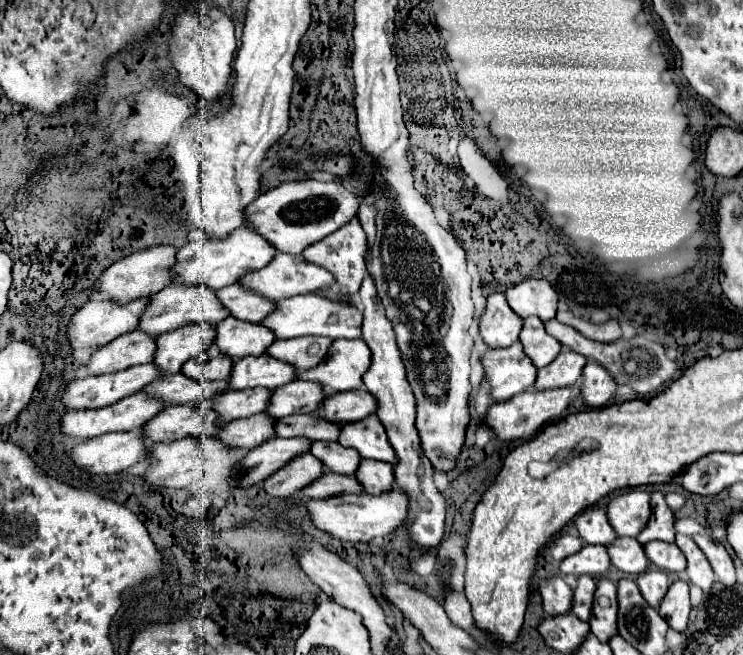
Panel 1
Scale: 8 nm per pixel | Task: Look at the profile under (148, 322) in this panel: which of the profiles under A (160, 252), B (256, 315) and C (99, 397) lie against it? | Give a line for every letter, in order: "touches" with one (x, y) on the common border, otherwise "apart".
A: touches (160, 290)
B: touches (221, 304)
C: apart

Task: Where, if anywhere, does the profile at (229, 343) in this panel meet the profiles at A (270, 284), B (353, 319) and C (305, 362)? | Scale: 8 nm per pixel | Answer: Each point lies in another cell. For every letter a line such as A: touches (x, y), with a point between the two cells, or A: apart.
A: apart
B: touches (268, 330)
C: touches (269, 346)

